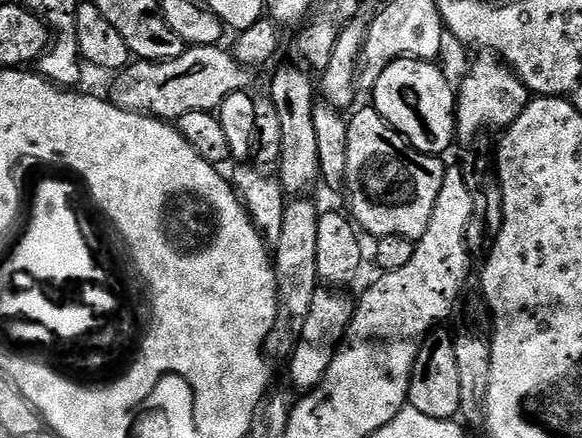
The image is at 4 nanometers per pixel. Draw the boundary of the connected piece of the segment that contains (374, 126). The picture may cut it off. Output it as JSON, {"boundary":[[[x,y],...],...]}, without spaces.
{"boundary":[[[375,108],[360,110],[356,115],[351,115],[351,117],[348,118],[348,147],[346,148],[346,172],[344,173],[344,177],[346,179],[346,191],[348,190],[349,208],[347,207],[347,209],[350,211],[355,225],[359,227],[365,235],[367,235],[366,233],[372,234],[371,237],[373,239],[378,239],[382,236],[402,236],[403,238],[415,240],[422,237],[430,224],[430,216],[434,216],[434,204],[438,201],[438,192],[442,192],[442,180],[444,179],[444,172],[446,169],[446,163],[444,163],[444,161],[445,159],[443,157],[427,154],[426,152],[418,152],[418,148],[414,148],[409,144],[409,142],[407,142],[407,140],[404,139]]]}

